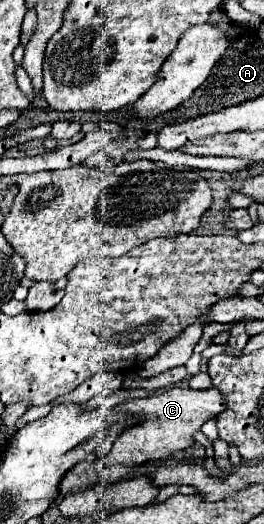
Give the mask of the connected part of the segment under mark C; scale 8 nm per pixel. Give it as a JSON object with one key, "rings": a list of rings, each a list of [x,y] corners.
{"rings":[[[168,388],[158,390],[152,396],[146,398],[134,398],[126,400],[122,404],[116,404],[114,412],[124,412],[140,418],[138,424],[128,426],[122,430],[122,434],[116,436],[112,450],[94,462],[80,462],[68,474],[62,476],[62,482],[58,490],[70,490],[72,486],[92,486],[98,482],[116,482],[120,480],[120,468],[130,464],[144,464],[148,460],[164,460],[176,450],[190,448],[194,444],[192,434],[206,422],[210,416],[218,416],[226,408],[226,402],[222,394],[216,388],[210,390],[192,390],[192,388]]]}

